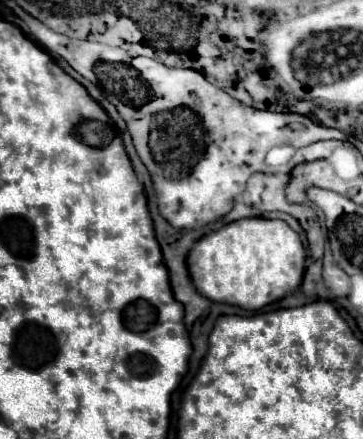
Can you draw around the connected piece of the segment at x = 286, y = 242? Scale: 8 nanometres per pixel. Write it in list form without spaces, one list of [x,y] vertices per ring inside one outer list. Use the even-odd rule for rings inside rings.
[[[256,217],[232,221],[202,237],[188,255],[188,271],[204,297],[252,311],[292,293],[302,281],[304,261],[304,245],[286,221]]]

